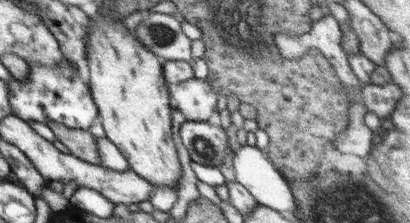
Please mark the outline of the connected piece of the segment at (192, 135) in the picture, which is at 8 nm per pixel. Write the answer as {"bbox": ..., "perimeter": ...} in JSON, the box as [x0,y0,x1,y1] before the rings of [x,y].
{"bbox":[180,121,230,168],"perimeter":[[[188,121],[180,126],[180,137],[192,162],[219,168],[230,151],[228,133],[222,124]]]}

